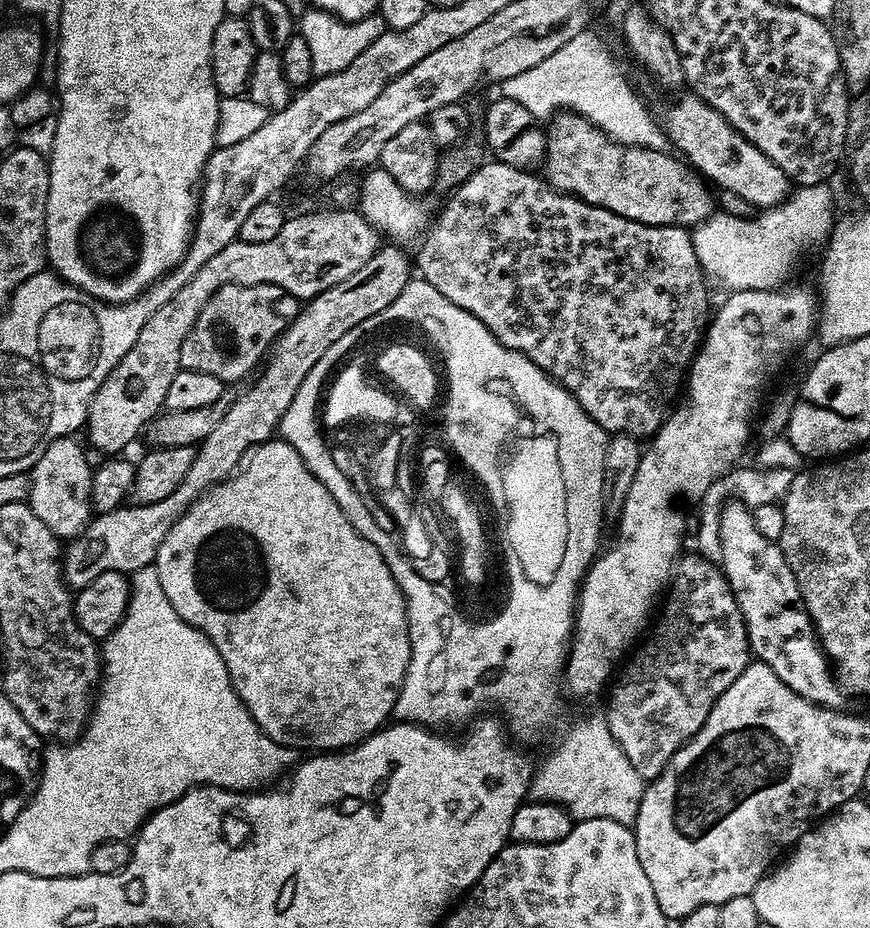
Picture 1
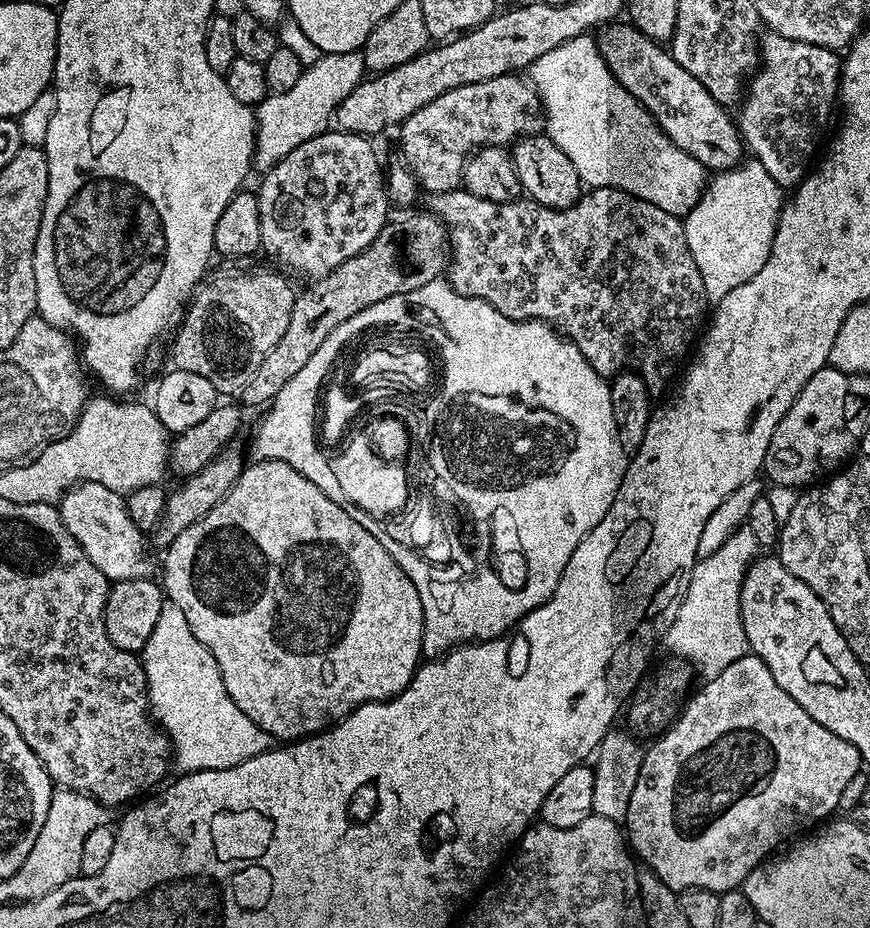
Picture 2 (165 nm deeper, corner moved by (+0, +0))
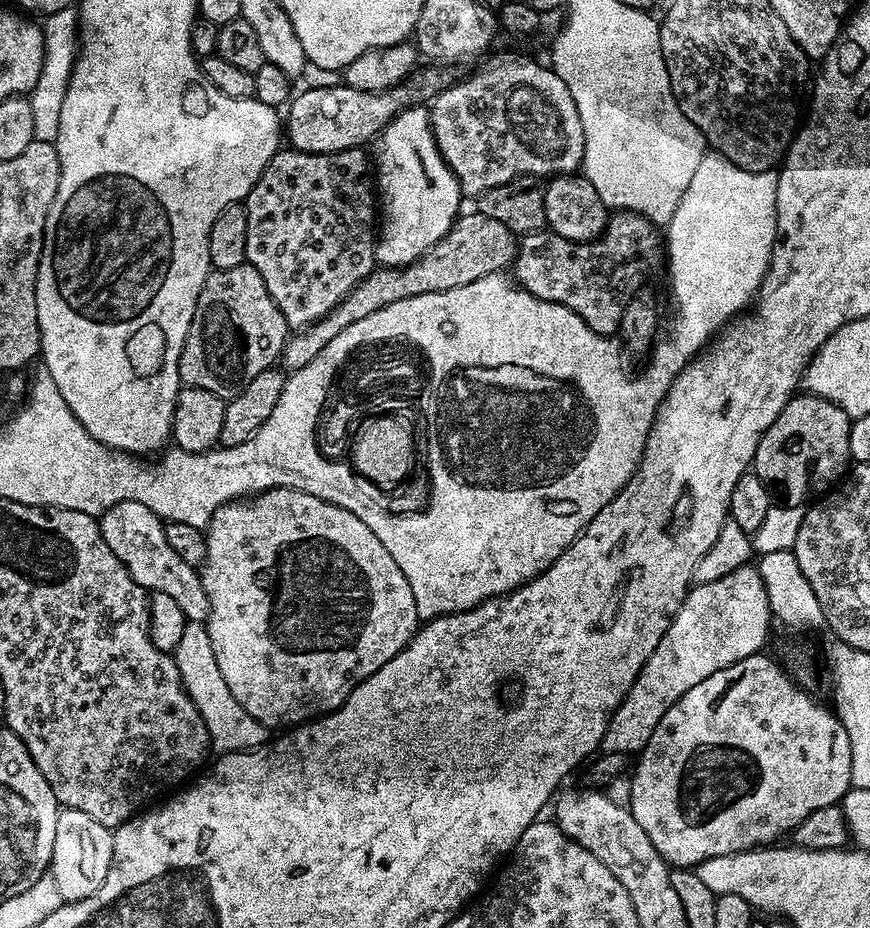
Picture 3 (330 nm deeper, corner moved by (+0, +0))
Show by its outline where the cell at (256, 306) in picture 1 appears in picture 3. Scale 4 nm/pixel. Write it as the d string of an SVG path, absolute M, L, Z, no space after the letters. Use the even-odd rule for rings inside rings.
M245 262L230 270L209 271L182 346L178 362L180 383L210 390L210 394L225 402L233 400L262 370L273 367L281 359L289 335L288 323L254 266Z

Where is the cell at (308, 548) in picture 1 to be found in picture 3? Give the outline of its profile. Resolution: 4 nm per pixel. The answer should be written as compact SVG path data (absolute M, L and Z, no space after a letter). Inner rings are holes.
M268 488L264 492L255 493L251 498L223 504L207 526L205 544L199 576L206 597L209 598L206 627L210 646L214 650L214 662L218 662L218 670L222 670L222 678L226 678L230 694L238 698L238 706L242 706L244 715L252 716L265 729L291 730L332 712L335 708L341 708L349 694L363 680L386 666L390 658L394 658L409 644L422 623L414 602L414 590L410 590L406 574L398 570L398 562L394 562L394 558L390 558L390 553L386 551L386 546L378 542L373 528L366 526L362 518L354 518L351 510L342 510L342 506L334 506L322 498L314 498L314 494L306 494L293 488Z

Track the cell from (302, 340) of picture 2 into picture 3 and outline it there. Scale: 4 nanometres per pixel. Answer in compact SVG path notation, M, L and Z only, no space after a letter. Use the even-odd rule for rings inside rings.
M478 210L467 212L457 216L452 229L425 256L404 268L373 268L370 275L329 316L323 316L311 328L302 328L289 335L282 353L283 367L289 373L294 373L314 362L314 358L318 358L318 354L322 354L326 345L334 342L334 338L338 338L346 326L366 318L366 314L374 314L374 310L382 310L382 306L390 306L390 302L402 302L402 298L414 298L418 294L454 290L454 286L466 286L470 282L478 282L478 278L511 269L518 251L518 240L514 233L502 222L486 218L486 214Z

